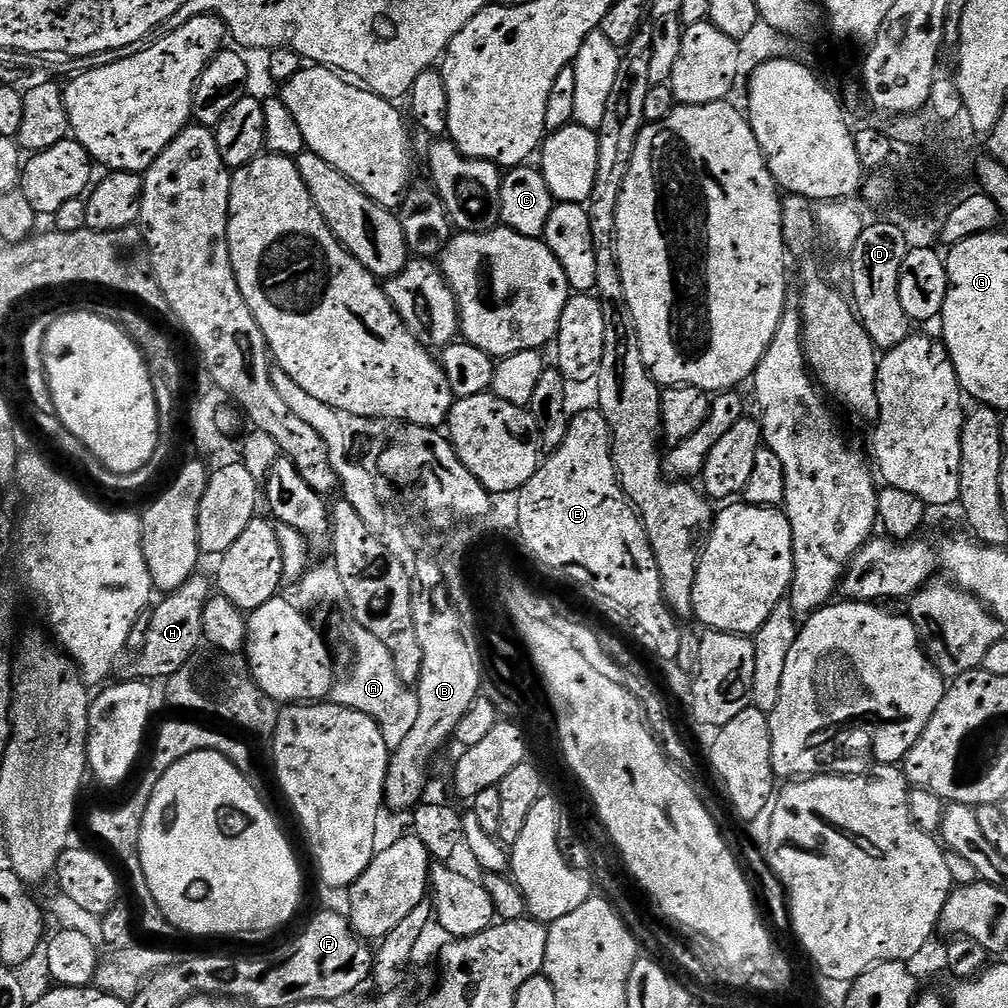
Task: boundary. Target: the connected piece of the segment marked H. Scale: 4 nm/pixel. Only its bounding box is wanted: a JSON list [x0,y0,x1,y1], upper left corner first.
[131,574,214,682]

